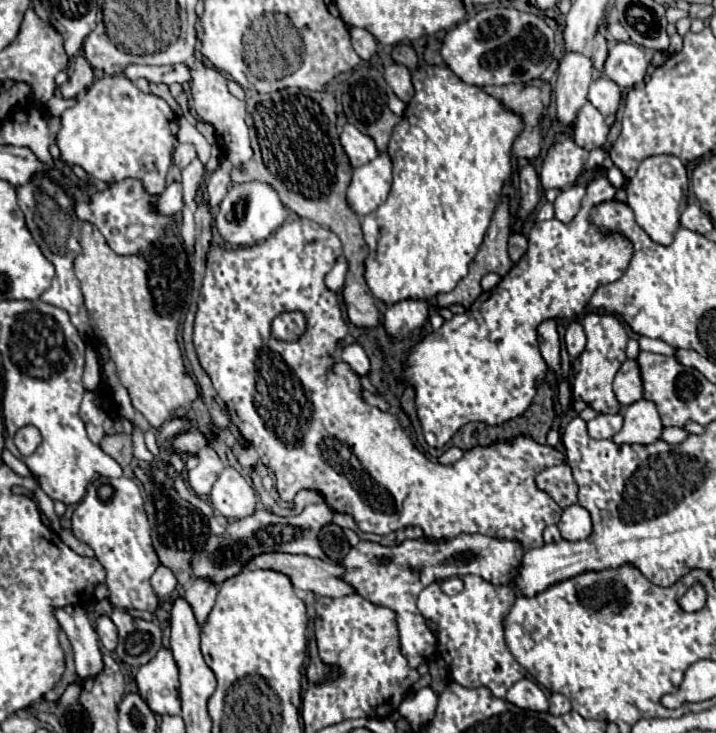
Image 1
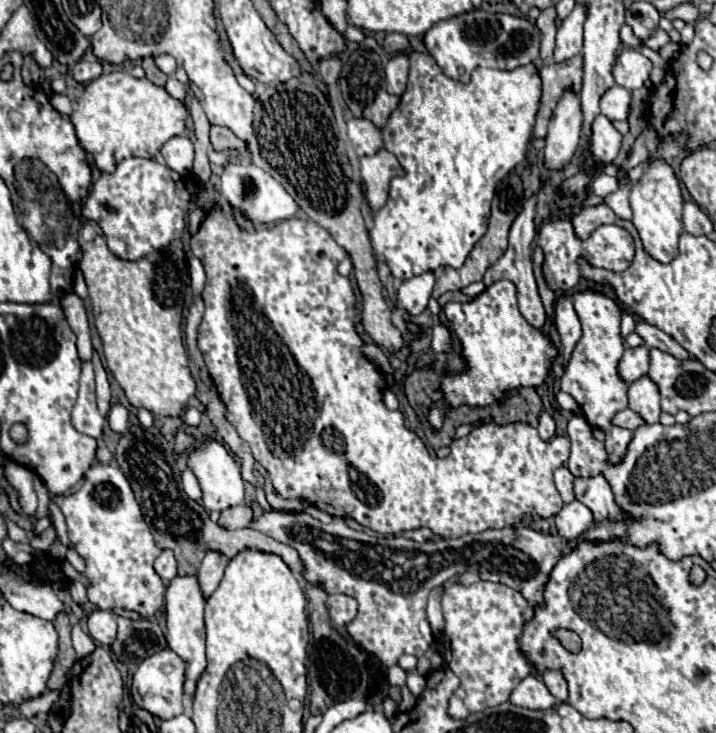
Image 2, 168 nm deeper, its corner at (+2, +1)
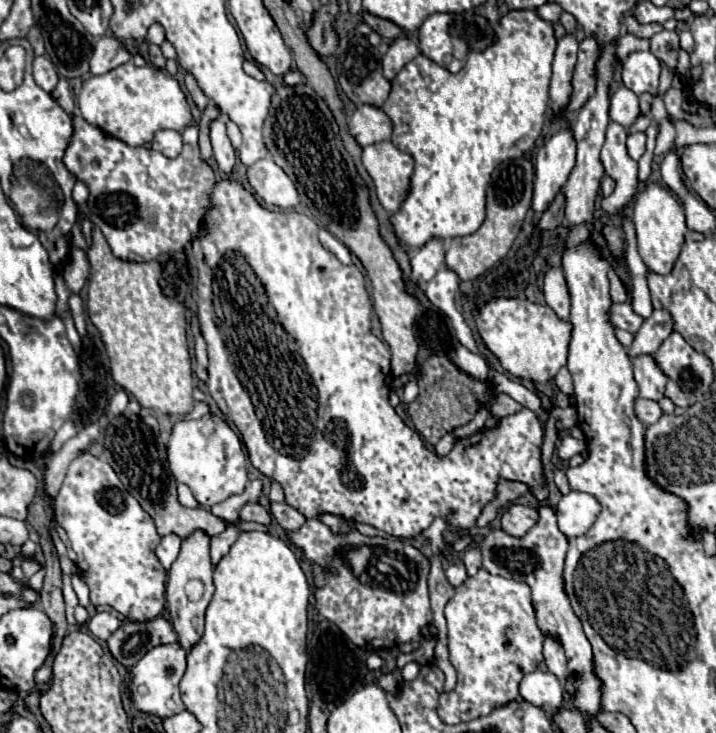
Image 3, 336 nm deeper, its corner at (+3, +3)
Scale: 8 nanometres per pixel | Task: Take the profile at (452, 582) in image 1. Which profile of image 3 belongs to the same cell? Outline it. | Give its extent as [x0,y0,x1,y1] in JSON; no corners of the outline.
[464,546,482,576]

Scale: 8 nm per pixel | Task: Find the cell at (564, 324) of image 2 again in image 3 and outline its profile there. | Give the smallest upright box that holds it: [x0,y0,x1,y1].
[544,268,570,320]

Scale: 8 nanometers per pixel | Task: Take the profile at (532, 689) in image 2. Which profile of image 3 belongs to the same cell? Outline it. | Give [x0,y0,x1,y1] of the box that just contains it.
[520,670,564,712]

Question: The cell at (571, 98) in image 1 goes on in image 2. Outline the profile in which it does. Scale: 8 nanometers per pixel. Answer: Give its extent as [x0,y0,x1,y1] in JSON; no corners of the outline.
[545,88,583,170]

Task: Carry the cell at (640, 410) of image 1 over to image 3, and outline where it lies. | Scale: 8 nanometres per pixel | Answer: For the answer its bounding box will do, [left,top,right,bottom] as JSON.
[632,354,668,400]

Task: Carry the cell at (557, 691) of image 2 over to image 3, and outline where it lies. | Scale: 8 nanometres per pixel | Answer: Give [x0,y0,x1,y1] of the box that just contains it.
[544,634,568,680]

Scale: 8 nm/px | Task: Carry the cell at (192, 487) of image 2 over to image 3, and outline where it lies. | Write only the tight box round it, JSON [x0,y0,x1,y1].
[178,484,198,508]

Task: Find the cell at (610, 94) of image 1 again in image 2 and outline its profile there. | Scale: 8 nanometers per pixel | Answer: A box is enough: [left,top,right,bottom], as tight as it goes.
[599,86,631,120]

